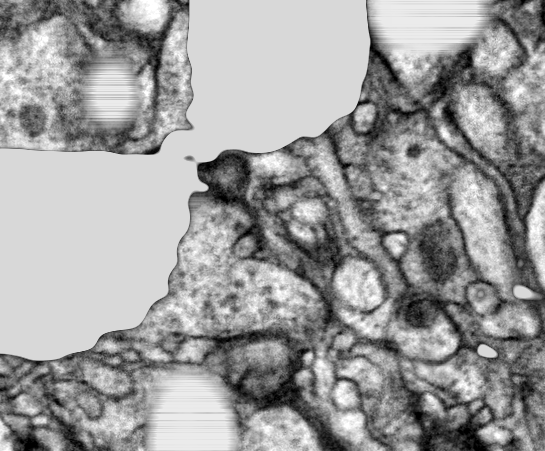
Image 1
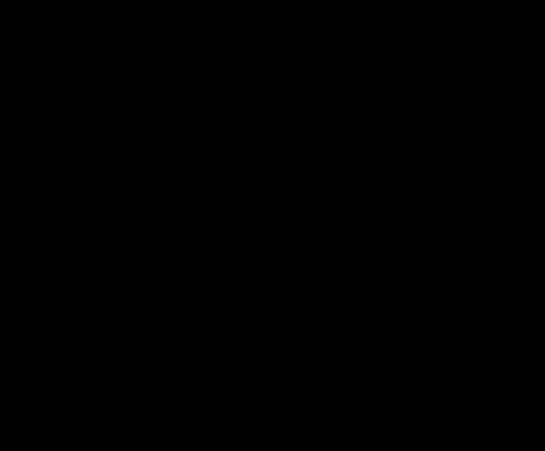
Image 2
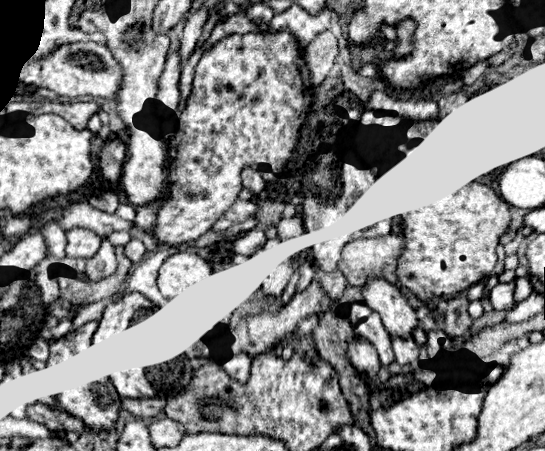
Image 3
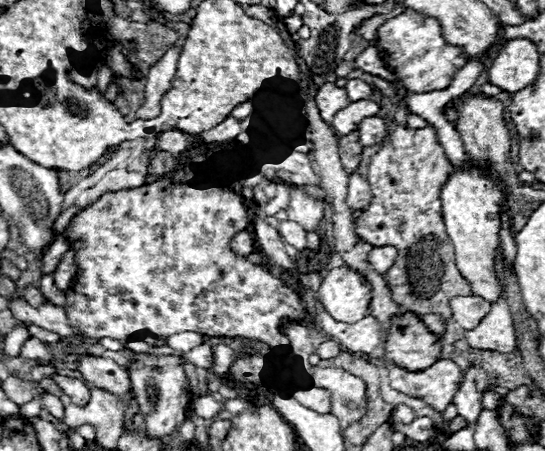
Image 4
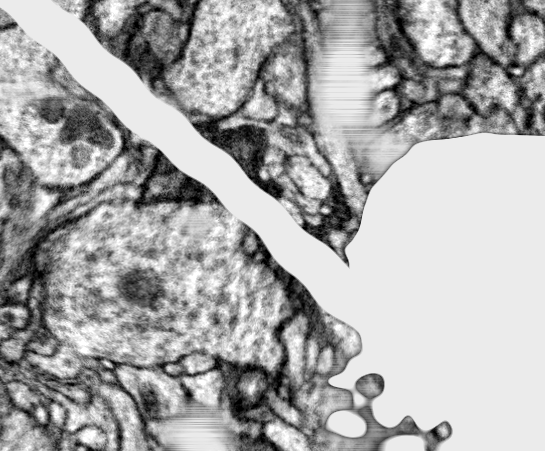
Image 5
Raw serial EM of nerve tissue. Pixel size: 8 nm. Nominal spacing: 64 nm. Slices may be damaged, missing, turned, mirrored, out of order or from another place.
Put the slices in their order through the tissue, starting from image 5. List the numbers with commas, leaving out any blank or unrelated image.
5, 4, 1, 3

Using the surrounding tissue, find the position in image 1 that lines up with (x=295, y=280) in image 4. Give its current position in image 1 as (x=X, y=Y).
(x=307, y=268)

